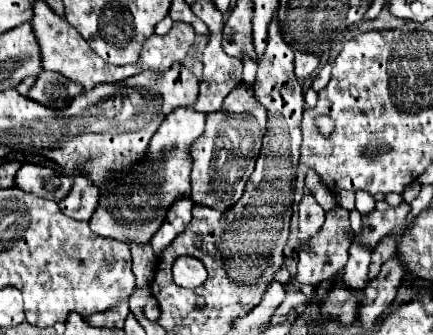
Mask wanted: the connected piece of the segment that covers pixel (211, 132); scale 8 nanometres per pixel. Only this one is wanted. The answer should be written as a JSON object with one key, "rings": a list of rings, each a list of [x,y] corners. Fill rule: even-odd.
{"rings":[[[239,82],[225,98],[223,110],[207,114],[203,136],[191,146],[191,198],[195,204],[205,204],[217,210],[231,208],[243,194],[255,160],[259,156],[259,144],[267,130],[267,110],[253,96],[253,86]]]}

